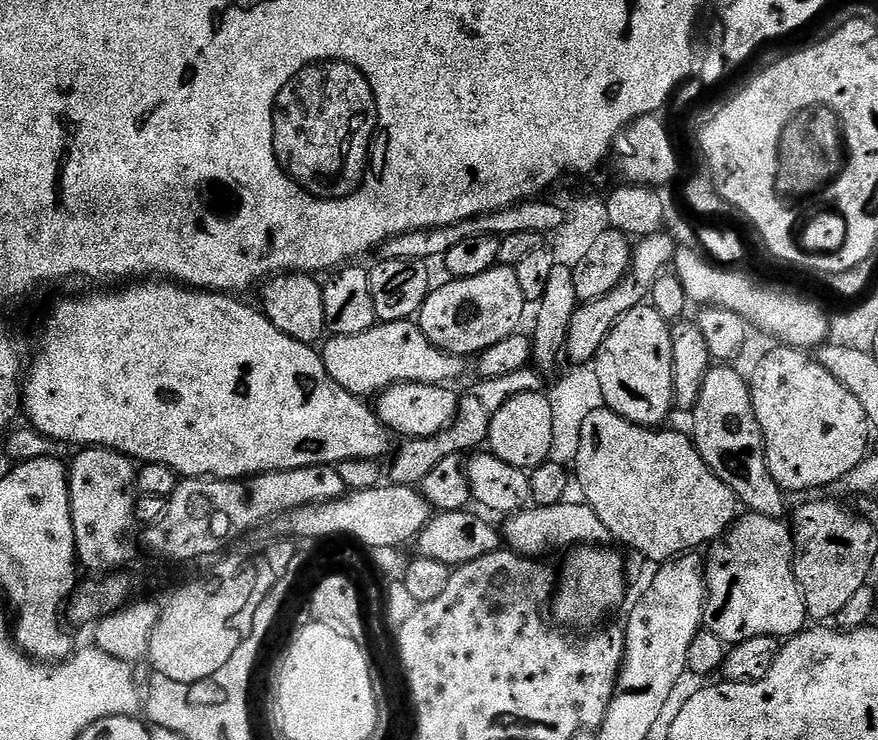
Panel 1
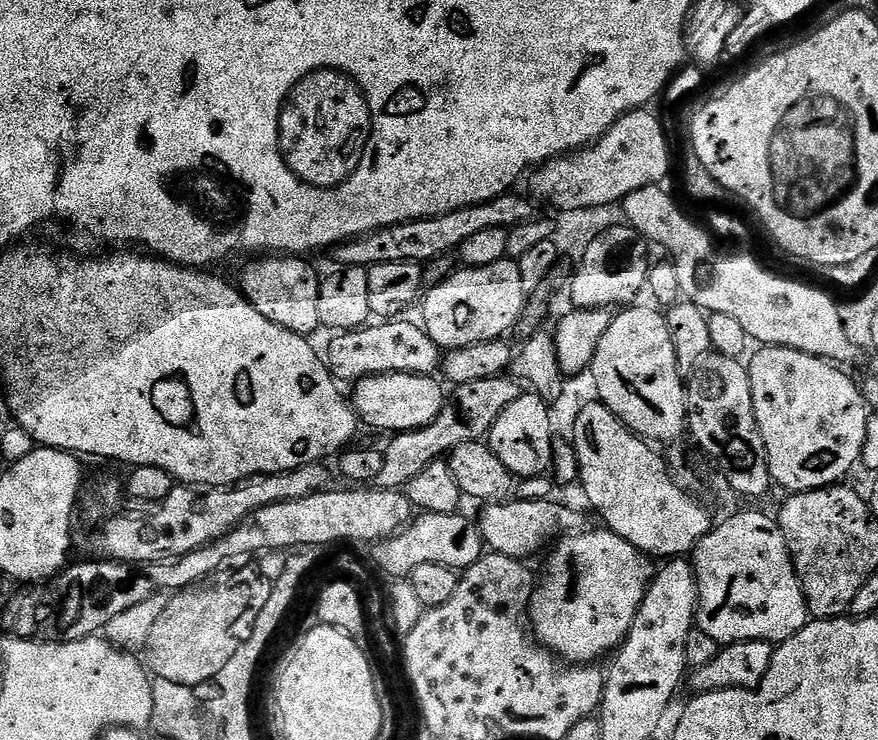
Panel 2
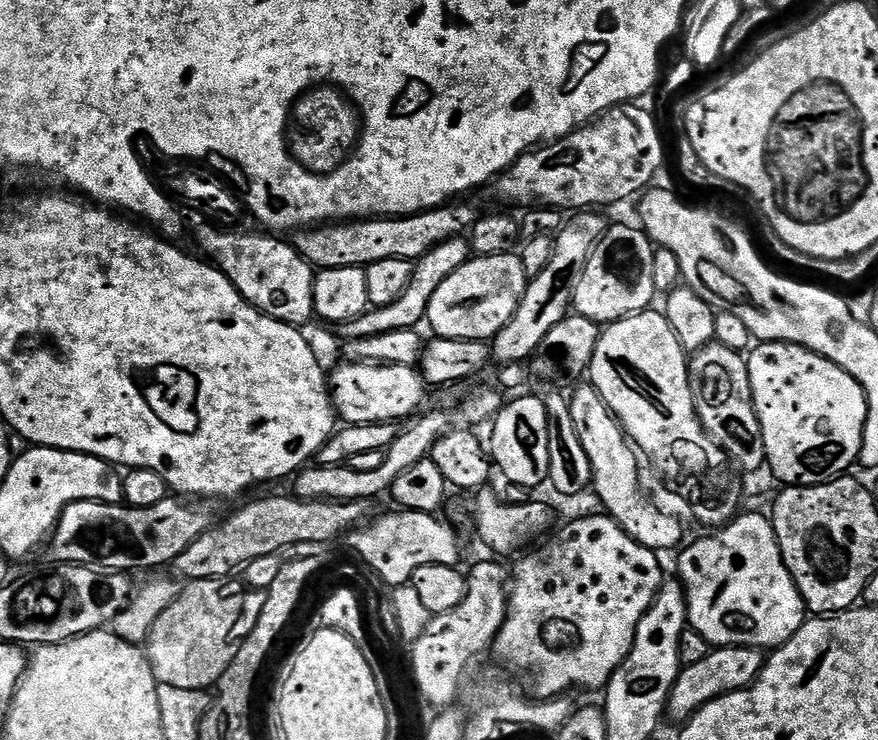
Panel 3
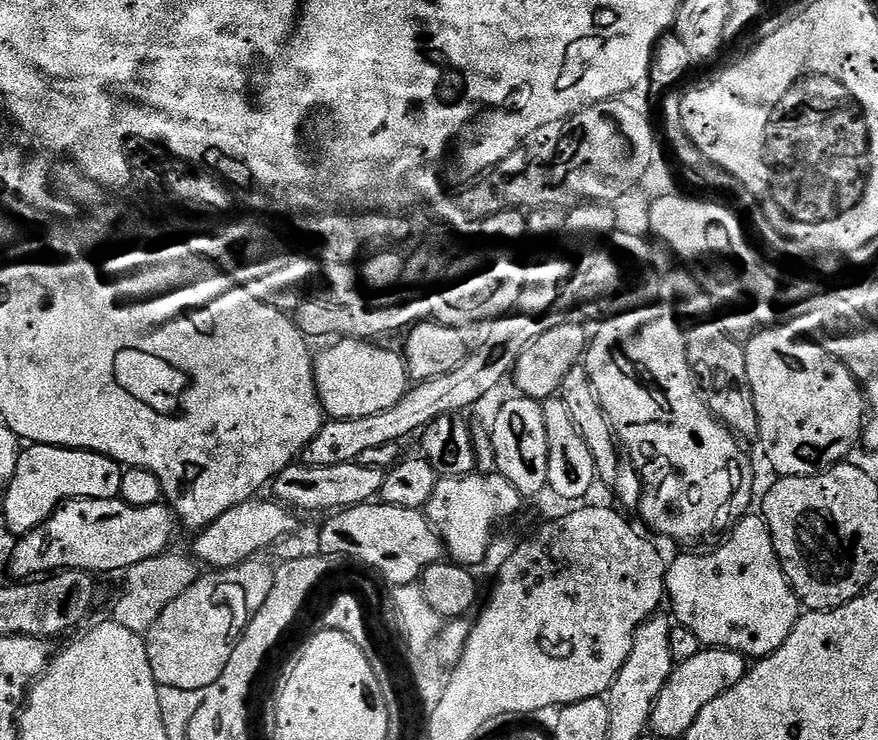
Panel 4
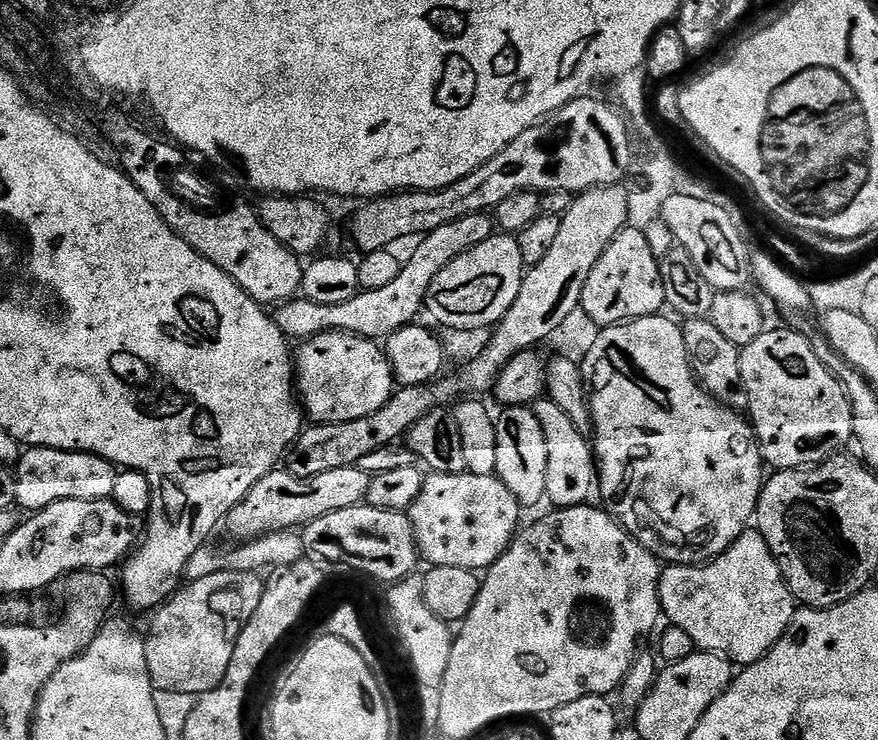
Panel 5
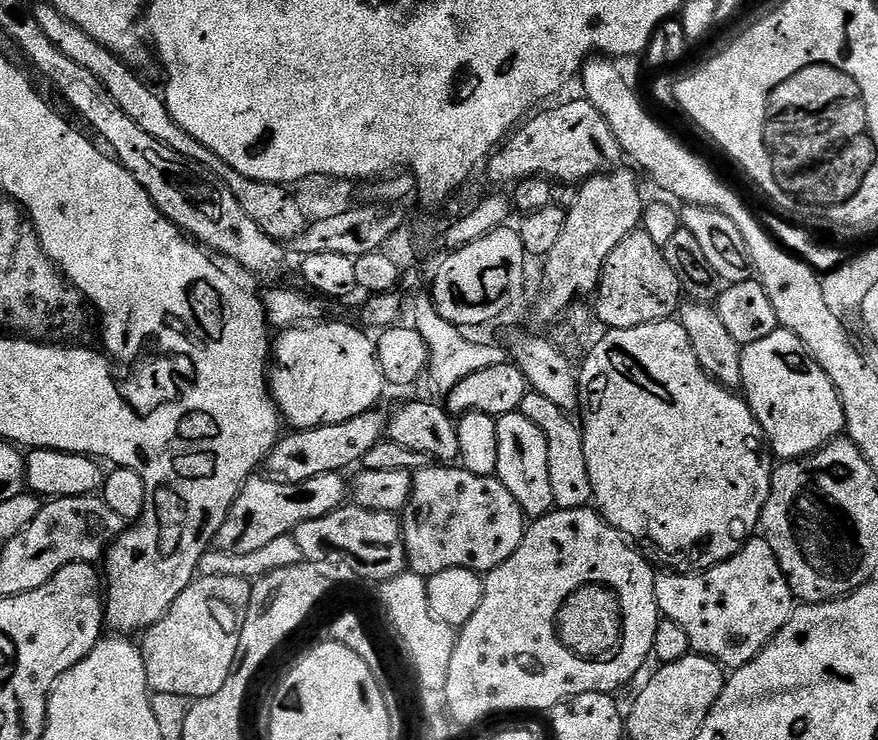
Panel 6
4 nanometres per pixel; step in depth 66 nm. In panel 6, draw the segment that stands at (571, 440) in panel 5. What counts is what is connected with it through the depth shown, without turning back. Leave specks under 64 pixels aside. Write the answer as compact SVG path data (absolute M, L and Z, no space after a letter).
M535 394L525 396L518 410L543 430L547 440L547 466L550 471L550 488L554 495L554 506L562 509L587 507L592 500L592 487L586 467L583 431L579 425L560 407L555 406L554 402Z

